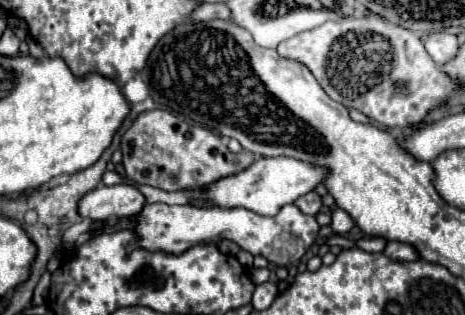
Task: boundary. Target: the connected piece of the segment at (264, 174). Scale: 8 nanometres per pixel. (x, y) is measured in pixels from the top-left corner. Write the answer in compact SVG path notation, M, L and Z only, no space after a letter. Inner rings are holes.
M288 156L260 158L248 170L244 170L244 172L208 184L202 190L202 194L208 196L214 204L218 204L222 208L240 206L240 208L252 210L256 214L274 216L274 214L278 214L278 210L282 206L294 204L300 196L312 192L328 176L330 176L330 170L326 166L318 166L318 164L312 164L312 162L302 162L302 160L288 158Z

